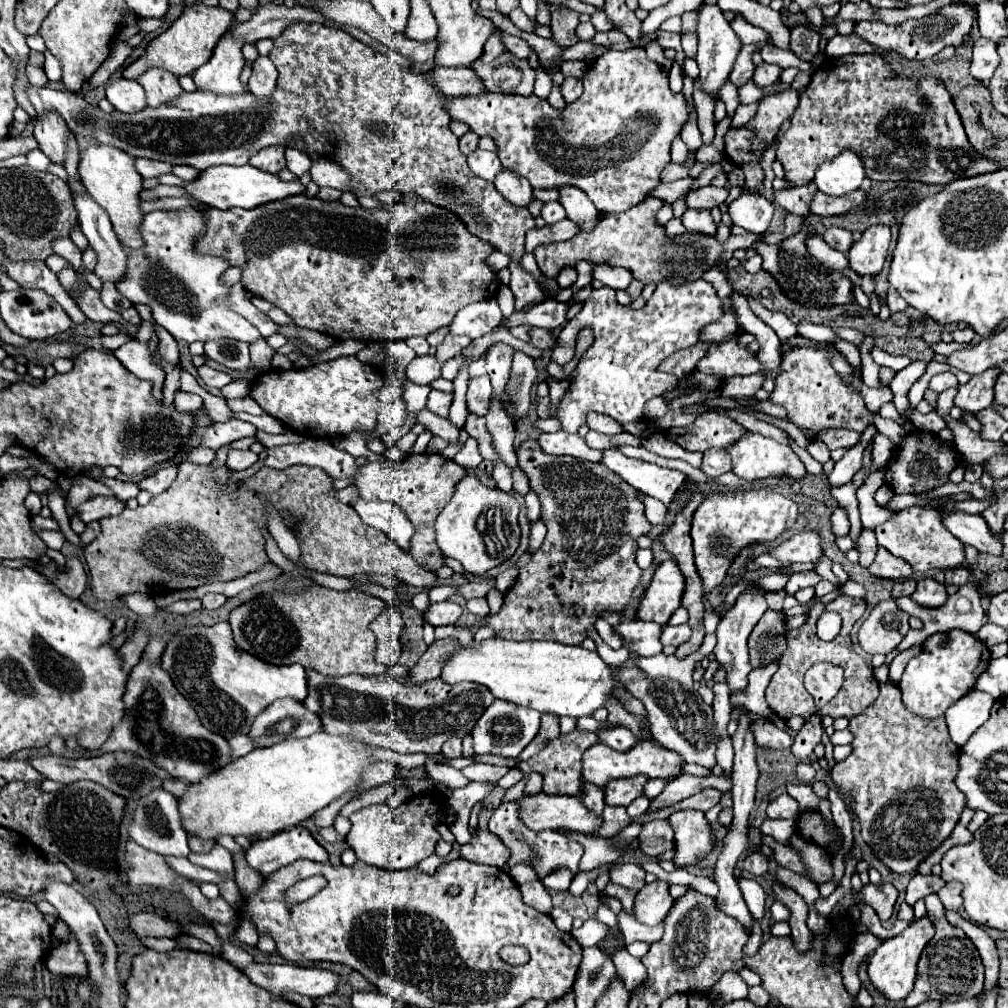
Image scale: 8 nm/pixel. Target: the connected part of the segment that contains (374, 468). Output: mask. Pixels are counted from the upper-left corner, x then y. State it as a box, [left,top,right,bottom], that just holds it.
[356,454,494,570]

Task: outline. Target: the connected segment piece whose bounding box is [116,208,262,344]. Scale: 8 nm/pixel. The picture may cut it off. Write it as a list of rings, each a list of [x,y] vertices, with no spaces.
[[[184,208],[184,210],[154,210],[150,214],[144,214],[140,234],[146,242],[140,250],[128,250],[128,274],[124,276],[124,282],[118,282],[116,288],[122,296],[126,296],[132,304],[148,304],[152,308],[154,320],[164,326],[176,340],[196,342],[208,342],[216,338],[234,338],[246,344],[254,344],[262,334],[252,326],[246,318],[240,318],[240,314],[228,310],[222,300],[224,294],[228,294],[230,286],[226,286],[220,276],[228,268],[228,262],[224,258],[216,256],[202,256],[196,254],[194,242],[200,238],[200,232],[204,232],[204,218],[198,208]]]

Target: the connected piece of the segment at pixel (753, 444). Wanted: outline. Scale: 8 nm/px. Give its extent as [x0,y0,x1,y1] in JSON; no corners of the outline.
[728,430,806,480]

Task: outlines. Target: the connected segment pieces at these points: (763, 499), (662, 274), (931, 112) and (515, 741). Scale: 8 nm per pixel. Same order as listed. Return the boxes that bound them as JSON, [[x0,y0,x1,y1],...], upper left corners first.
[[690,488,798,602],[534,198,784,286],[776,54,1002,188],[472,700,540,758]]

